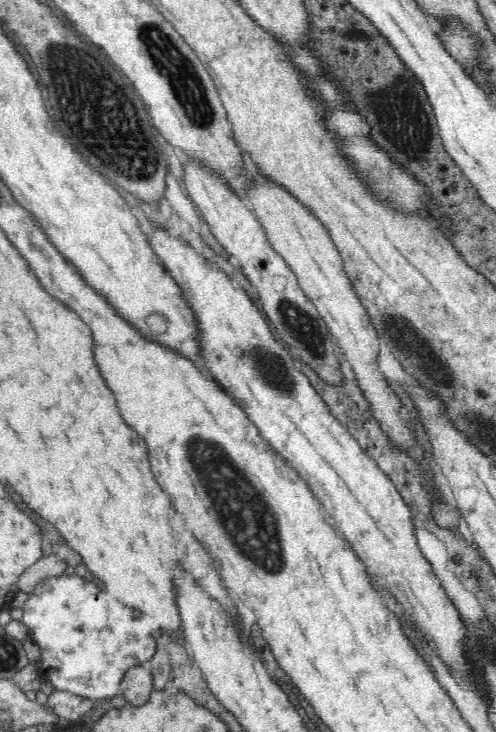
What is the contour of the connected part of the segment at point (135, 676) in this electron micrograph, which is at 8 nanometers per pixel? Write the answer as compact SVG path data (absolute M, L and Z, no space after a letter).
M138 665L127 670L120 681L119 694L122 694L128 704L140 706L146 704L153 688L152 670L147 665Z

